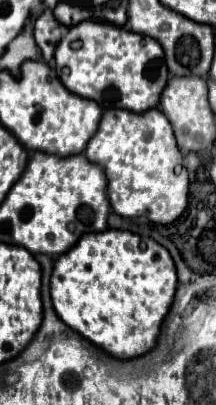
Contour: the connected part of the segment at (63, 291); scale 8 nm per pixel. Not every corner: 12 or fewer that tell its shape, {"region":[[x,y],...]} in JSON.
{"region":[[84,234],[56,260],[56,314],[120,360],[156,346],[176,294],[164,246]]}

